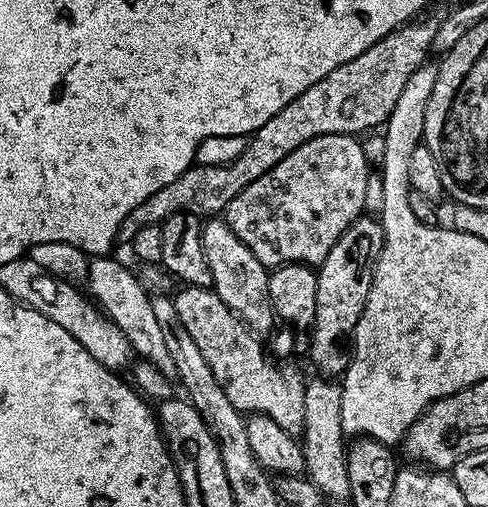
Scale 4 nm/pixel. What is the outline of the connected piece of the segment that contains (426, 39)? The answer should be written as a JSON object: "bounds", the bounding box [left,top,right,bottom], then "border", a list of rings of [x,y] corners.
{"bounds":[118,18,440,246],"border":[[[416,18],[406,24],[400,24],[389,34],[385,34],[385,38],[381,38],[381,42],[369,46],[369,50],[365,50],[365,54],[357,54],[357,58],[345,62],[345,66],[337,66],[337,70],[329,70],[329,74],[325,74],[325,78],[321,82],[313,82],[313,86],[309,86],[309,90],[305,90],[305,94],[297,94],[297,98],[293,98],[293,102],[289,102],[289,106],[285,106],[285,110],[273,114],[273,118],[269,118],[269,122],[265,122],[265,126],[261,126],[258,132],[244,143],[241,154],[237,158],[230,160],[227,164],[196,162],[185,170],[185,174],[181,174],[181,178],[173,178],[173,182],[169,182],[169,186],[161,186],[161,190],[157,190],[157,194],[149,194],[149,198],[145,198],[145,202],[141,202],[141,206],[129,210],[125,222],[121,222],[118,243],[123,246],[130,245],[133,234],[137,234],[137,230],[142,230],[144,226],[162,224],[173,214],[188,212],[200,218],[215,218],[226,213],[229,202],[233,202],[233,198],[237,198],[237,194],[241,194],[241,190],[245,190],[245,186],[249,186],[249,182],[257,182],[257,178],[261,178],[261,174],[269,174],[269,170],[273,170],[273,166],[277,166],[277,162],[281,162],[281,158],[289,158],[289,154],[293,154],[293,150],[297,150],[297,146],[301,146],[313,138],[325,134],[345,134],[358,137],[359,132],[367,134],[372,130],[382,129],[387,123],[389,114],[393,114],[393,106],[397,106],[397,98],[400,96],[401,90],[405,90],[409,78],[413,78],[413,74],[417,74],[417,70],[422,64],[428,63],[430,56],[427,55],[432,55],[434,36],[438,32],[440,21],[423,19]]]}

